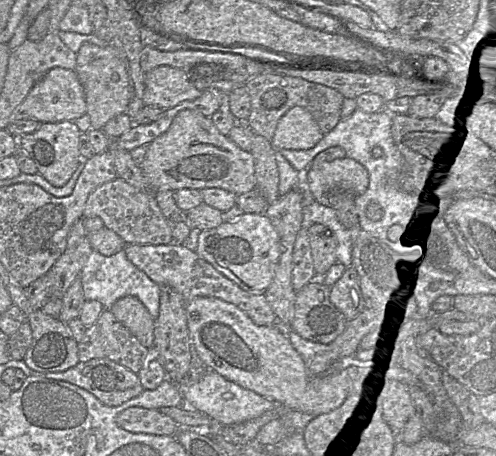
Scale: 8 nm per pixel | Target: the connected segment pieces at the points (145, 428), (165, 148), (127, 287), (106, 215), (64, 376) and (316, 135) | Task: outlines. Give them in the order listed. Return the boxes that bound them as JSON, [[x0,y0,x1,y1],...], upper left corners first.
[[116,407,178,435],[140,109,256,195],[79,250,160,319],[82,177,174,245],[44,358,144,406],[270,106,323,150]]

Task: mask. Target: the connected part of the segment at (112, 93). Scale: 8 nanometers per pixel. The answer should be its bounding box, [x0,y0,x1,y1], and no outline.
[74,43,129,130]

